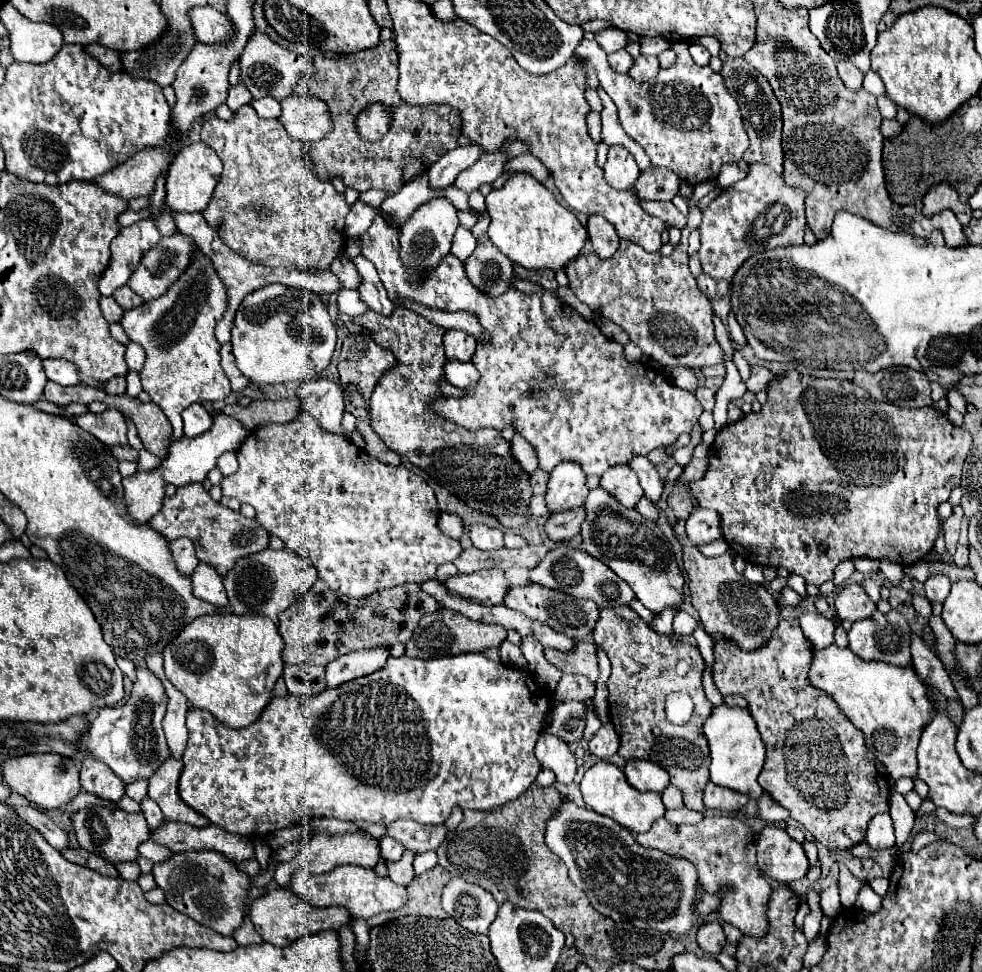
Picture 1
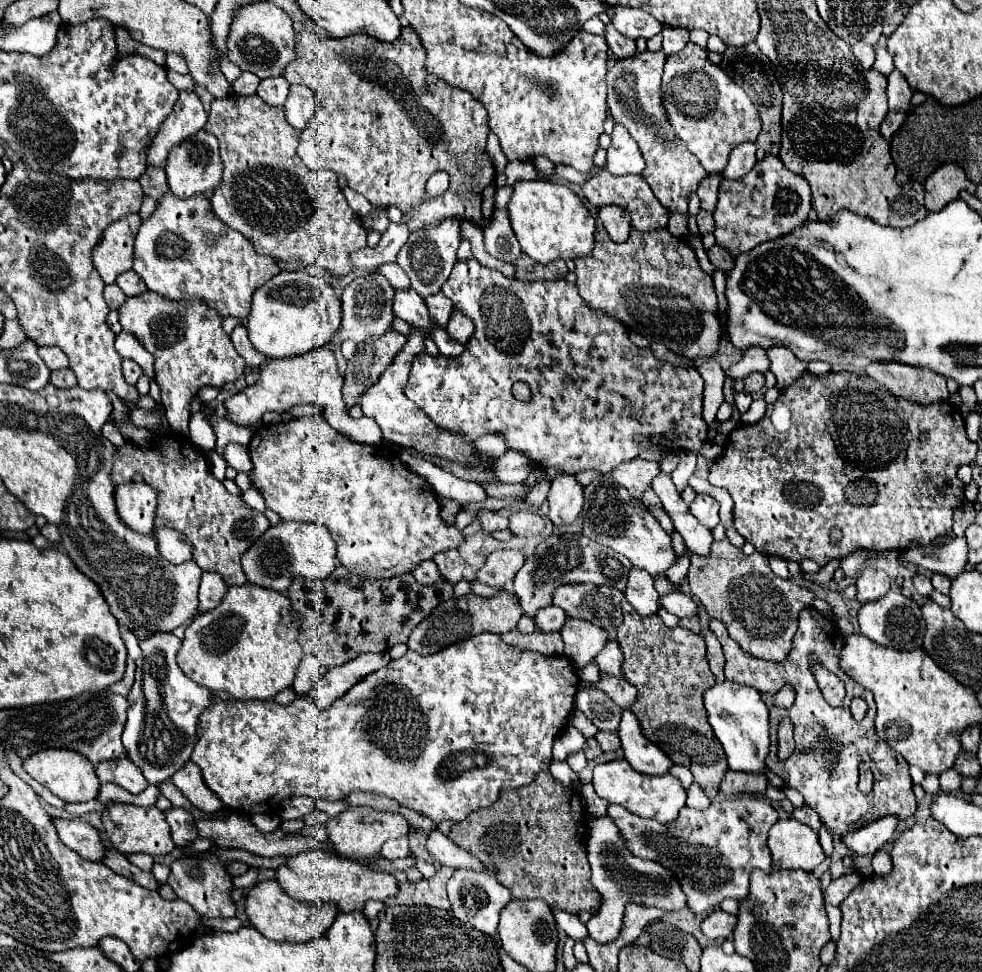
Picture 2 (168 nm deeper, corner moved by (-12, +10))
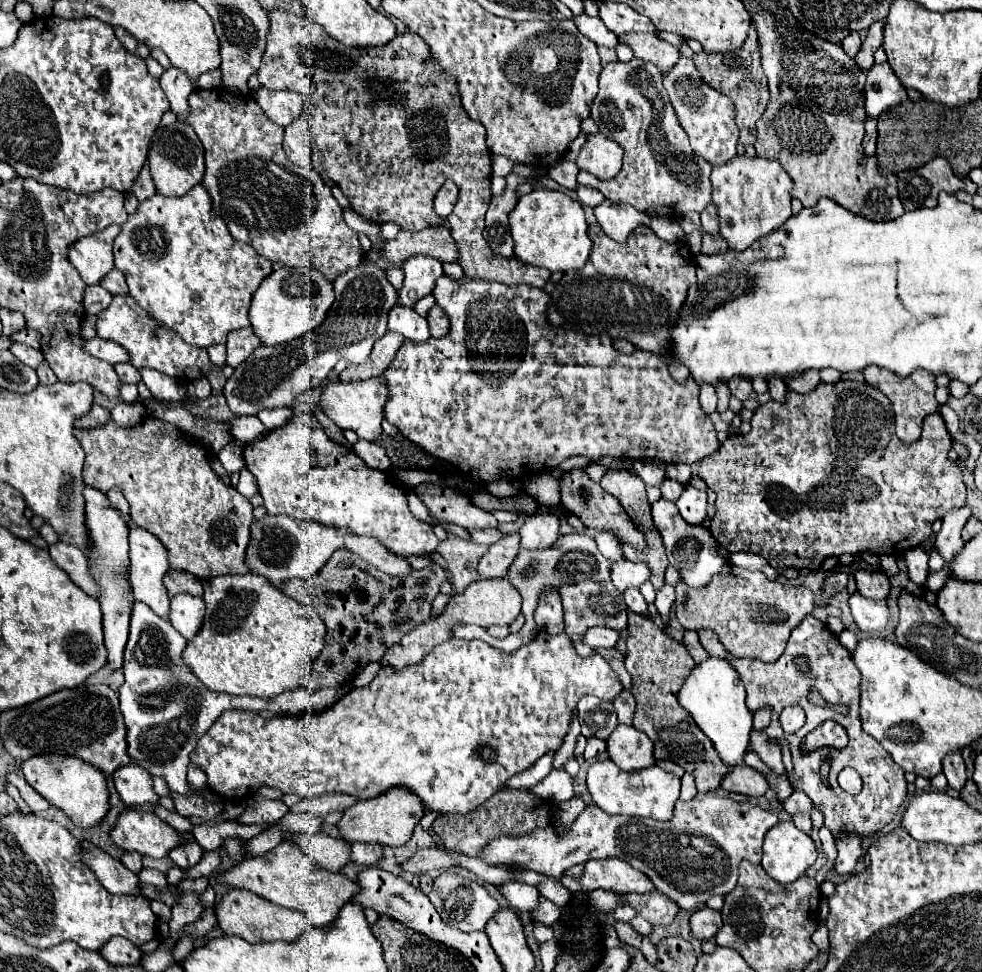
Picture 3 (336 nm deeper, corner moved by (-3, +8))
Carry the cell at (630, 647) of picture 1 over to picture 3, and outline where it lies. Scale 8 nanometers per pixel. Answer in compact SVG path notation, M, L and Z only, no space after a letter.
M629 612L629 640L627 640L627 656L625 666L633 676L631 694L637 700L637 712L633 718L633 726L645 732L653 742L653 756L673 760L675 764L683 766L685 772L693 774L697 782L697 790L701 794L709 790L717 790L721 786L723 776L729 768L719 760L711 740L699 732L699 726L691 720L685 708L679 706L677 694L683 686L685 678L689 676L691 668L695 666L693 658L689 656L687 648L673 638L669 638L661 628L657 628L647 616L639 616Z

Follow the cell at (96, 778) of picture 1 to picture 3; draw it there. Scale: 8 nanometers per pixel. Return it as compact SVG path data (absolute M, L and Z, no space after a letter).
M127 764L125 768L119 768L113 778L121 800L129 808L151 810L159 804L159 796L153 790L151 774L143 772L143 768L139 768L137 764Z

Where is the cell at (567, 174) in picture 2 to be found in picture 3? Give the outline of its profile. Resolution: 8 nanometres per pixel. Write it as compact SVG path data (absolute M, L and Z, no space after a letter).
M633 58L631 62L611 62L611 64L607 64L607 66L603 66L603 70L601 70L601 74L599 74L599 94L597 94L597 98L593 100L593 104L591 104L591 118L595 120L595 124L599 126L599 132L605 136L605 138L609 138L609 140L615 140L621 148L623 148L623 168L621 168L621 172L613 178L613 180L599 180L599 178L595 178L595 176L591 176L589 172L579 172L579 176L577 176L577 182L581 184L581 186L591 186L591 188L597 188L599 192L603 192L603 196L607 198L607 200L611 200L611 202L623 202L623 204L631 204L633 208L637 208L639 212L645 212L645 214L649 216L661 216L661 215L671 215L673 212L675 214L685 214L685 212L703 212L705 208L707 208L707 204L711 204L711 180L709 180L709 174L711 174L711 164L707 164L707 160L703 160L701 156L695 156L695 152L691 150L691 146L689 146L689 138L687 138L687 134L683 132L683 128L681 128L681 124L679 124L679 120L677 120L677 116L675 116L675 110L671 108L671 100L667 100L667 92L665 92L665 88L663 88L663 82L661 82L661 72L659 72L659 68L655 68L653 64L649 64L649 62L643 62L643 60L637 60L637 58Z

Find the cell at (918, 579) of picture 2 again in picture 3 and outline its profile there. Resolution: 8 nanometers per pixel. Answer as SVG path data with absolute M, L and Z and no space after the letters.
M911 548L905 552L905 564L907 564L909 578L917 586L923 586L927 574L929 574L929 554L921 548Z

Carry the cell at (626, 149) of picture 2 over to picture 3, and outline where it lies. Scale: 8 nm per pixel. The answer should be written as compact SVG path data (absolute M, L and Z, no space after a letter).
M589 134L575 164L599 180L611 180L619 174L623 164L623 150L619 144L605 140L603 134Z

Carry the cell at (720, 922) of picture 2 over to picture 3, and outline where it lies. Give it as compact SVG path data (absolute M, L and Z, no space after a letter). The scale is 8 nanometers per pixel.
M703 906L691 914L691 930L693 936L699 940L713 938L719 928L721 928L721 914L717 910Z

